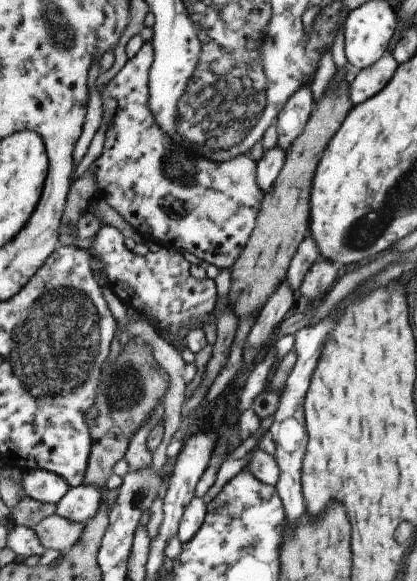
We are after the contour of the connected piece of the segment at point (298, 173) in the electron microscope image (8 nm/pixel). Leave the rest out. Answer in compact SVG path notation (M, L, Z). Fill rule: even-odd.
M344 68L335 72L329 81L330 86L326 88L322 97L316 101L305 131L289 146L286 164L283 166L275 185L264 195L256 229L252 233L252 237L247 242L244 250L241 252L240 258L230 269L232 279L227 301L229 306L234 307L236 314L240 317L240 321L243 318L248 318L248 315L254 314L255 312L261 313L261 309L267 305L269 298L276 293L281 283L284 282L297 250L311 231L312 189L318 165L320 164L323 154L327 151L328 145L337 135L337 132L348 118L349 113L351 113L351 110L355 107L350 96L351 84L345 77L347 77L347 71L345 71Z

